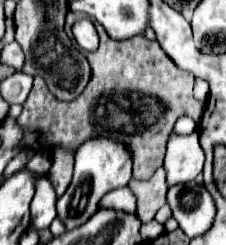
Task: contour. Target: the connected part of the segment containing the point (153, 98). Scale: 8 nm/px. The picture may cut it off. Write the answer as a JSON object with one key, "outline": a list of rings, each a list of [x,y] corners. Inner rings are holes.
{"outline":[[[100,24],[96,28],[100,46],[96,52],[88,52],[92,80],[78,100],[56,100],[44,79],[34,76],[32,92],[24,102],[18,124],[26,130],[28,148],[36,152],[50,152],[54,146],[78,148],[86,138],[94,136],[120,140],[134,154],[134,178],[148,180],[164,162],[166,142],[176,120],[190,116],[200,124],[206,104],[192,98],[192,74],[174,68],[174,62],[170,62],[156,40],[148,40],[142,34],[128,40],[112,40]]]}

